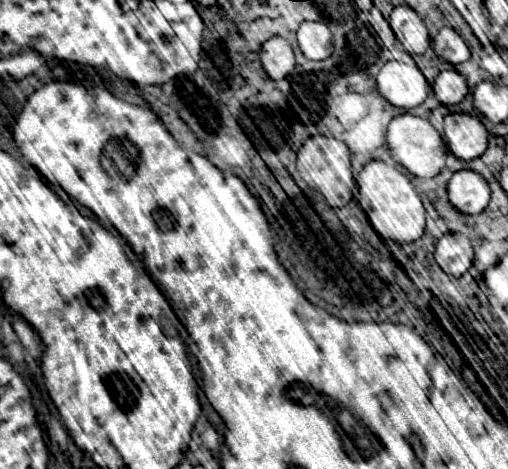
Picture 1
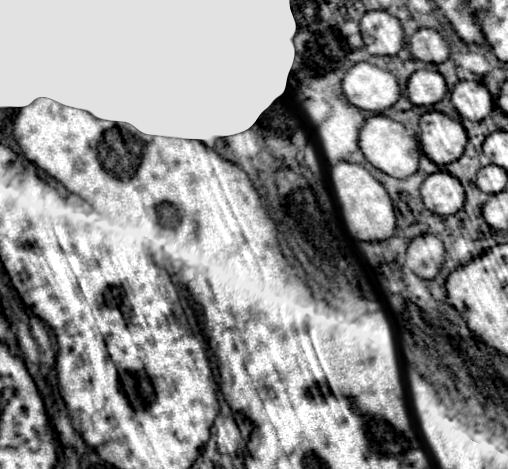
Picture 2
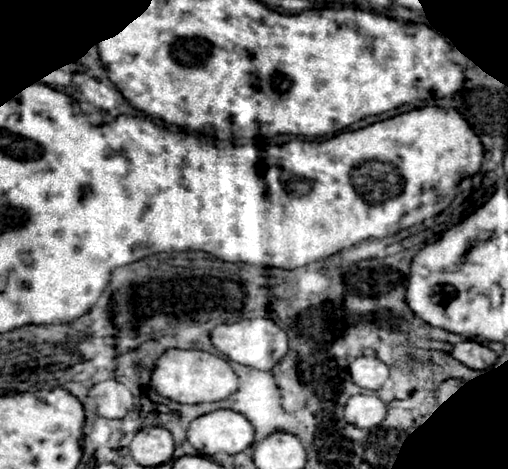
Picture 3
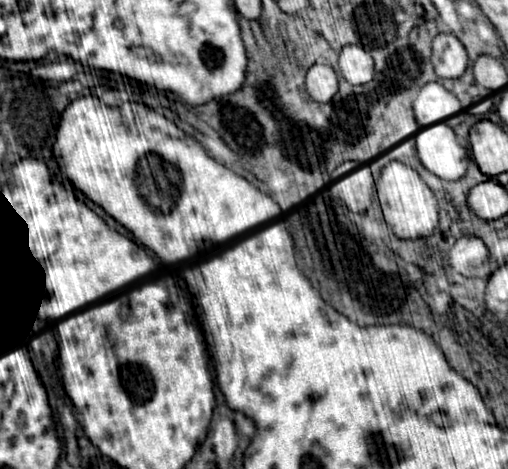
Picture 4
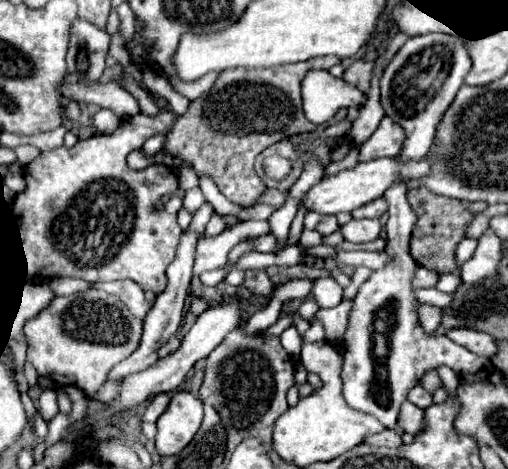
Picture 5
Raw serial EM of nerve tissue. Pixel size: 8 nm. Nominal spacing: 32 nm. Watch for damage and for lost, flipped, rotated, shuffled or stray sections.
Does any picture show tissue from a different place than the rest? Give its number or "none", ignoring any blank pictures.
5

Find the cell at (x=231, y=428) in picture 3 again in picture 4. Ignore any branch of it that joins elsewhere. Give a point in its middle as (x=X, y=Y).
(x=439, y=149)

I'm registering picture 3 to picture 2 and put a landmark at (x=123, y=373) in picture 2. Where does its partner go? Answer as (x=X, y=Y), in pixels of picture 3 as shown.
(x=211, y=49)

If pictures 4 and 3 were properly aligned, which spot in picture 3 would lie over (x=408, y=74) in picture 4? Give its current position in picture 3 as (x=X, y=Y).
(x=327, y=449)

